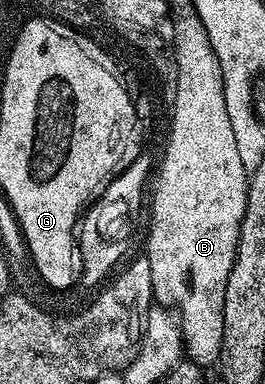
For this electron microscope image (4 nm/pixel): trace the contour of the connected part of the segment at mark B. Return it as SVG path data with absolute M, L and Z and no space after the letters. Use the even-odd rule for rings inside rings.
M193 17L180 27L178 38L175 43L178 44L178 55L180 65L183 67L183 73L180 77L179 100L175 105L173 121L168 126L170 132L170 142L166 145L166 154L162 157L162 170L157 170L158 186L154 189L152 196L152 220L150 230L146 240L146 258L152 271L152 287L154 288L154 301L162 307L173 307L176 310L176 316L182 327L182 344L184 353L189 360L192 360L203 367L209 367L210 364L217 362L222 355L222 340L224 339L224 291L228 287L228 275L234 266L236 259L236 247L240 239L242 230L242 220L246 210L246 196L248 195L248 170L244 163L240 163L240 151L236 147L236 135L232 135L232 122L228 120L228 107L224 107L224 83L222 82L222 72L220 63L212 63L212 55L209 49L204 48L204 39L202 37L202 28L200 28L200 19Z

